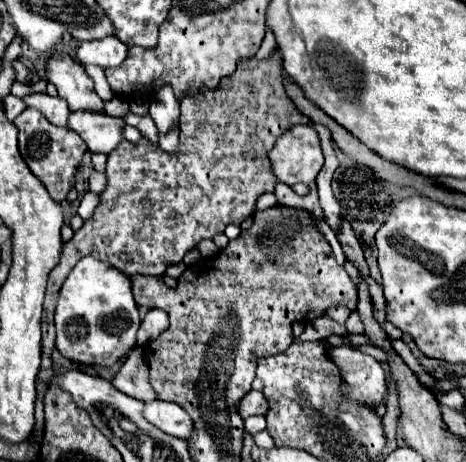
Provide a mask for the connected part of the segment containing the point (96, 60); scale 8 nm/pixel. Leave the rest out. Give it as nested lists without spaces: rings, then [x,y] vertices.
[[[104,37],[98,41],[88,41],[78,47],[78,61],[108,67],[120,67],[128,55],[128,47],[116,37]]]

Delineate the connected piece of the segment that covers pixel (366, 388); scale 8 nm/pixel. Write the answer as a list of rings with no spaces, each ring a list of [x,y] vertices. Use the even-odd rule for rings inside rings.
[[[334,347],[330,357],[338,365],[342,379],[348,383],[352,399],[370,407],[384,399],[384,391],[388,387],[386,371],[374,357],[352,347]]]

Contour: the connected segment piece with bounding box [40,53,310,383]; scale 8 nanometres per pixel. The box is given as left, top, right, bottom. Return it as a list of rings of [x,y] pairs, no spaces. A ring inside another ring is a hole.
[[[274,53],[266,61],[256,61],[254,57],[248,61],[240,61],[236,71],[224,77],[214,93],[198,93],[190,97],[194,103],[180,103],[180,145],[176,153],[164,153],[162,149],[154,149],[148,139],[134,145],[130,141],[122,141],[116,153],[108,155],[106,179],[108,185],[100,193],[100,203],[94,215],[84,223],[74,237],[64,243],[60,263],[48,275],[48,289],[44,301],[42,315],[42,371],[40,381],[48,383],[48,377],[54,373],[50,353],[54,349],[54,309],[58,301],[58,291],[72,271],[72,267],[86,255],[104,261],[124,275],[132,277],[136,273],[144,275],[164,275],[170,265],[176,265],[184,259],[184,255],[194,249],[202,239],[214,239],[214,235],[222,233],[226,225],[240,225],[244,219],[256,213],[256,199],[262,193],[274,191],[278,183],[272,163],[268,161],[268,149],[276,143],[280,135],[284,135],[294,125],[310,123],[296,105],[290,101],[282,87],[282,61],[280,55]]]

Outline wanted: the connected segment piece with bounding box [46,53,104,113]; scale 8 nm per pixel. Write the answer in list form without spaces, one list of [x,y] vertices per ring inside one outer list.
[[[58,53],[48,59],[46,71],[48,81],[56,85],[58,97],[68,101],[70,111],[104,113],[104,101],[96,95],[92,79],[76,59]]]

